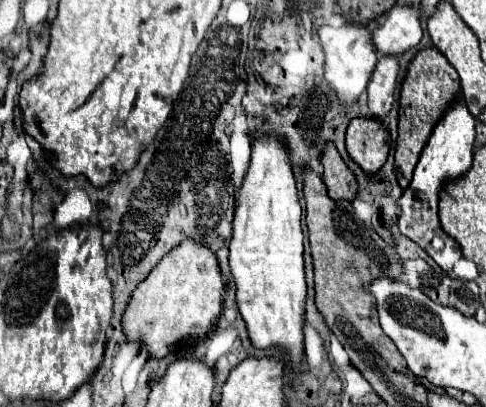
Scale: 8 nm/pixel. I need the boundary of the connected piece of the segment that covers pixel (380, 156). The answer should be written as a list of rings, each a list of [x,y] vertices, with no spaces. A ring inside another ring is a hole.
[[[371,117],[351,119],[347,129],[347,151],[363,171],[379,171],[389,155],[387,127]]]

